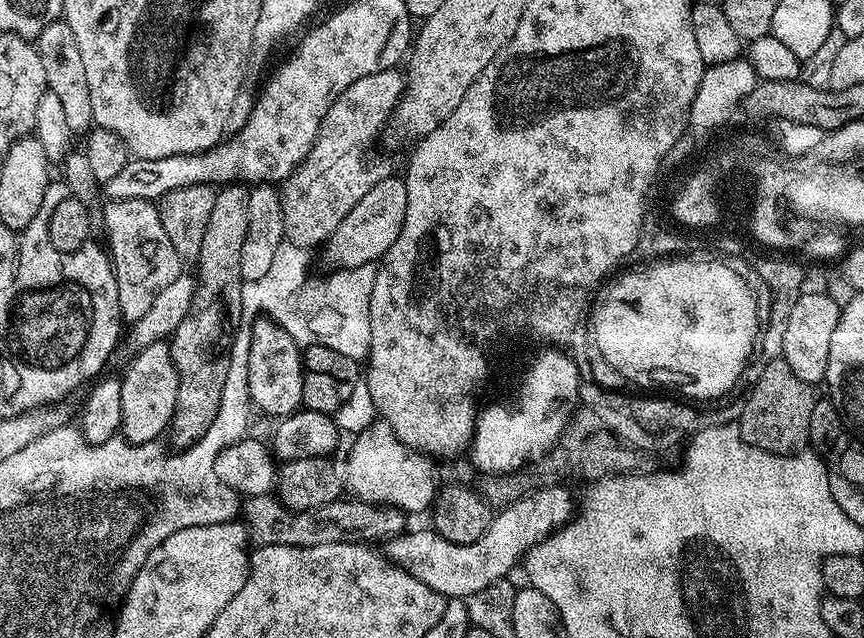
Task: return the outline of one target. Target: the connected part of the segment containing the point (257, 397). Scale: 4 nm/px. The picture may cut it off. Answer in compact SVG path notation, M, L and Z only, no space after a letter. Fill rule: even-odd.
M270 318L255 319L250 326L252 333L250 350L244 363L247 390L253 405L275 418L283 418L303 405L304 377L303 357L298 342L292 335Z

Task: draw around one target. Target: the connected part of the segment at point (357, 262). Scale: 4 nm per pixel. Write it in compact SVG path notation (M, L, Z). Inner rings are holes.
M385 175L366 194L362 194L362 202L338 222L338 228L326 241L326 249L332 255L336 268L357 268L363 264L376 264L381 256L390 250L394 238L402 230L402 222L406 214L406 186L399 175Z

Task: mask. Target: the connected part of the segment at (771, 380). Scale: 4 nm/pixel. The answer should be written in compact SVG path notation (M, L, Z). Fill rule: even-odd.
M783 358L772 360L760 372L744 409L740 412L740 436L750 446L777 454L792 454L808 444L810 414L818 399L813 385L802 382Z

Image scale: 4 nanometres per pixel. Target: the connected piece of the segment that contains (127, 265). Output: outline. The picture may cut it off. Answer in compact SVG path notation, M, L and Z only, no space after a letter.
M116 198L108 203L112 204L104 208L104 232L108 235L106 251L116 274L120 314L125 321L135 322L150 310L158 292L182 273L182 261L166 235L159 207L153 201Z

